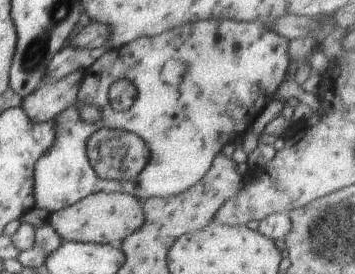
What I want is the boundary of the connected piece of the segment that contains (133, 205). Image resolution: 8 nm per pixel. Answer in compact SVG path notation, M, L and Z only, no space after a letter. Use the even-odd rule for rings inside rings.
M92 193L81 201L50 214L48 223L53 225L53 229L65 242L109 244L120 249L123 240L135 233L145 223L142 204L142 201L129 193Z

